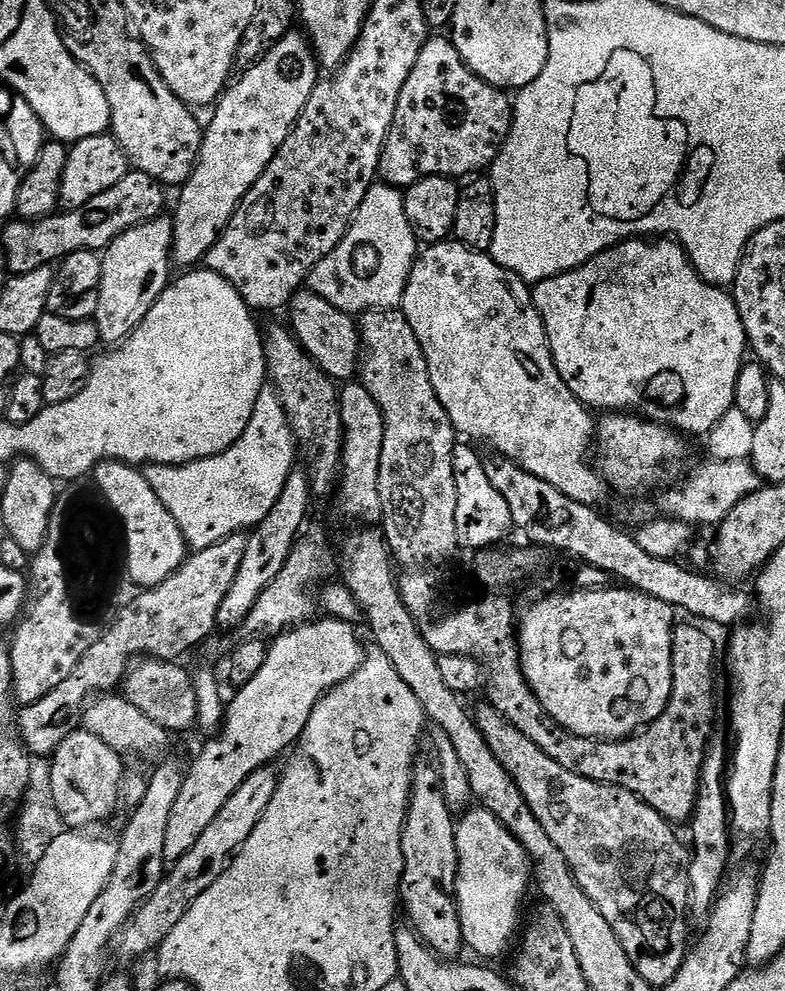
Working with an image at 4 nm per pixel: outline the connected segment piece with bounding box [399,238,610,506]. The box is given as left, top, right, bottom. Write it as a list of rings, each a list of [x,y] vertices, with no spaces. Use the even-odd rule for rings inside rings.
[[[449,238],[437,244],[427,245],[417,255],[408,275],[399,311],[403,312],[406,322],[410,322],[410,330],[414,330],[414,335],[418,338],[418,346],[422,346],[422,354],[426,354],[426,370],[430,370],[430,382],[434,382],[434,394],[438,394],[438,402],[442,402],[450,422],[461,437],[467,438],[477,445],[489,444],[493,453],[513,460],[515,464],[522,466],[522,470],[534,474],[534,478],[542,478],[542,482],[550,482],[550,486],[562,490],[562,494],[566,494],[566,498],[570,498],[574,502],[600,506],[600,503],[610,496],[610,489],[604,477],[594,467],[593,461],[592,464],[588,461],[588,455],[591,457],[594,452],[597,421],[594,419],[593,413],[570,390],[570,386],[566,386],[566,382],[562,382],[562,374],[558,374],[558,366],[554,366],[546,326],[538,314],[535,302],[532,301],[532,288],[521,276],[496,263],[496,259],[488,252],[479,252],[470,246],[461,244],[455,238]]]

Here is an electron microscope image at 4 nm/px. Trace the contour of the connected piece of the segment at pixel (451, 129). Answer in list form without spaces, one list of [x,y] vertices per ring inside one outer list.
[[[433,35],[422,46],[422,54],[418,54],[418,62],[414,62],[406,86],[402,86],[398,110],[394,110],[394,122],[380,159],[379,179],[403,190],[424,176],[468,178],[483,173],[480,172],[483,168],[484,171],[491,169],[512,129],[513,107],[505,89],[488,84],[468,68],[447,35]]]

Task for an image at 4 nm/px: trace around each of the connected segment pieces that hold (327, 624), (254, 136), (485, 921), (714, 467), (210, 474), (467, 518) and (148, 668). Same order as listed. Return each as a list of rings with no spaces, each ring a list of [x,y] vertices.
[[[320,619],[290,628],[275,637],[271,641],[262,670],[258,670],[258,674],[254,674],[250,682],[239,685],[237,692],[240,693],[233,700],[227,701],[224,725],[221,726],[220,733],[207,741],[208,745],[197,754],[192,765],[187,765],[182,791],[174,802],[170,823],[166,825],[165,861],[175,862],[183,858],[190,846],[194,846],[194,842],[202,838],[206,826],[210,826],[210,822],[218,818],[218,810],[226,806],[230,794],[234,794],[234,790],[238,790],[238,786],[242,786],[242,782],[246,782],[246,778],[254,774],[254,770],[269,767],[276,762],[272,760],[278,759],[280,755],[283,757],[299,741],[306,730],[306,722],[310,722],[314,706],[323,698],[324,693],[330,688],[337,688],[343,680],[350,678],[358,670],[364,660],[365,649],[360,648],[360,640],[355,632],[357,629],[341,620]]]
[[[293,30],[284,35],[254,67],[243,69],[239,75],[240,81],[237,84],[235,81],[215,105],[216,113],[202,132],[200,157],[196,159],[190,178],[179,189],[176,216],[172,220],[172,263],[179,267],[181,264],[184,270],[199,265],[196,263],[199,260],[201,263],[207,257],[214,242],[218,242],[226,230],[230,218],[234,218],[244,195],[252,189],[254,182],[258,182],[258,178],[262,178],[266,166],[270,166],[274,154],[278,154],[282,142],[286,142],[290,130],[298,122],[306,102],[310,102],[310,94],[321,79],[322,69],[307,35],[303,31]]]
[[[481,806],[473,807],[459,817],[456,841],[460,859],[456,900],[460,903],[464,943],[480,956],[500,956],[507,950],[512,935],[515,932],[517,935],[521,923],[520,907],[534,876],[532,857],[505,824]]]
[[[712,460],[708,464],[700,464],[684,480],[684,488],[672,488],[669,492],[664,492],[660,496],[659,511],[666,516],[673,516],[682,522],[699,526],[699,524],[712,524],[719,526],[742,502],[742,498],[749,496],[751,492],[756,492],[762,487],[760,475],[752,468],[748,460],[738,462],[718,462]]]
[[[266,386],[258,394],[254,414],[242,438],[222,454],[195,460],[189,464],[149,464],[143,469],[150,490],[162,498],[162,506],[174,514],[174,522],[182,530],[189,549],[199,550],[222,542],[236,532],[247,533],[274,510],[274,502],[282,495],[286,478],[297,467],[296,435],[276,389]]]
[[[468,442],[457,443],[454,450],[454,486],[458,486],[458,511],[454,513],[454,522],[458,522],[458,544],[461,549],[488,550],[503,545],[503,540],[513,535],[514,529],[510,505],[491,484],[484,469],[484,460],[475,450]]]
[[[144,658],[129,667],[128,674],[122,681],[122,695],[134,702],[134,706],[138,706],[138,710],[142,710],[146,718],[158,722],[158,726],[162,726],[170,734],[196,728],[198,698],[194,694],[192,672],[182,665],[180,662]]]

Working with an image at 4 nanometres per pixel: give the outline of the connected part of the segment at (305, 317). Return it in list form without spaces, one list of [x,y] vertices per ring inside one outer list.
[[[311,290],[296,293],[290,305],[292,321],[290,327],[296,334],[296,340],[306,350],[306,354],[327,376],[337,382],[348,382],[357,375],[358,361],[362,355],[360,330],[357,321],[349,313],[338,310],[326,298],[314,294]]]

